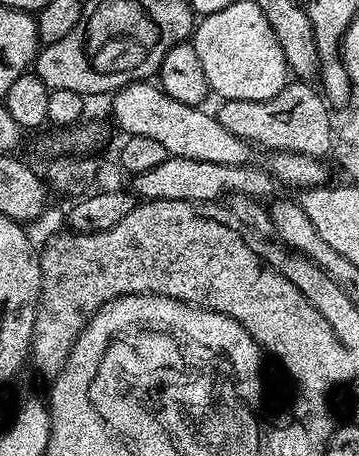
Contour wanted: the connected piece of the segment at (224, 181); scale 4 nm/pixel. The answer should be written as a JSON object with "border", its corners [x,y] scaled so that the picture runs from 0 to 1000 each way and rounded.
{"border":[[[468,342],[457,355],[448,355],[446,364],[432,364],[423,373],[409,373],[401,379],[390,379],[370,388],[368,419],[387,441],[404,443],[409,439],[521,439],[524,443],[557,443],[560,447],[577,443],[607,443],[607,439],[621,430],[621,434],[638,432],[643,425],[657,430],[705,430],[710,434],[752,434],[766,428],[763,410],[769,410],[769,397],[760,386],[752,384],[749,375],[738,366],[716,368],[716,357],[699,355],[691,360],[671,360],[669,364],[613,364],[602,355],[546,355],[546,346],[501,346],[499,342]]]}

